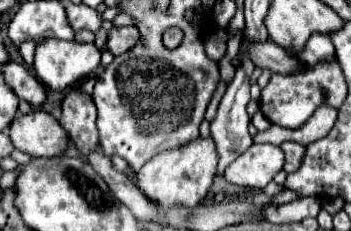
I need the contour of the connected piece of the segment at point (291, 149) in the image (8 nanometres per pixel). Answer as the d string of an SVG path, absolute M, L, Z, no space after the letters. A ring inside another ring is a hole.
M284 141L280 147L282 147L282 151L286 153L284 171L286 171L286 173L294 173L296 167L300 167L300 163L302 163L302 157L304 157L304 153L306 153L306 147L300 145L300 143L294 143L294 141Z

